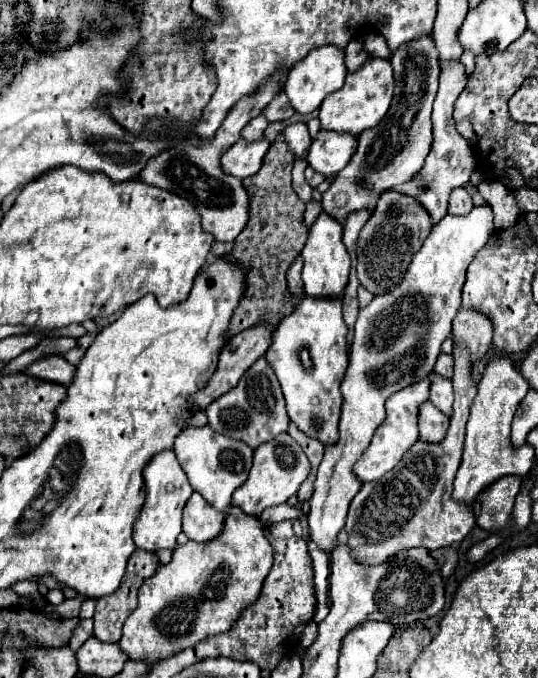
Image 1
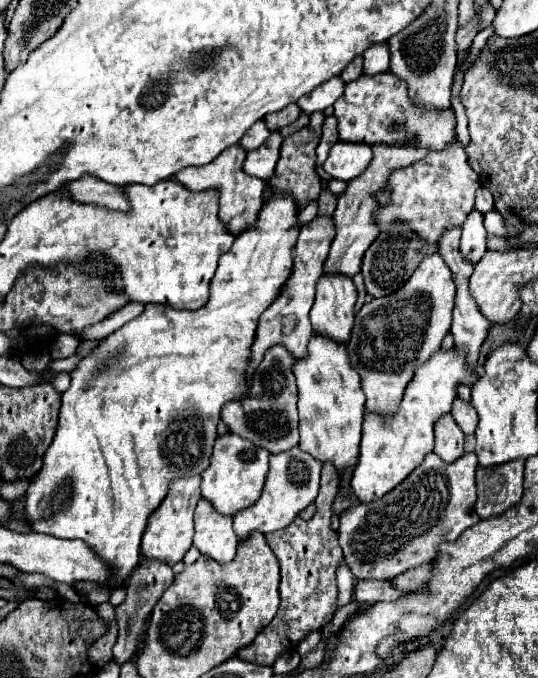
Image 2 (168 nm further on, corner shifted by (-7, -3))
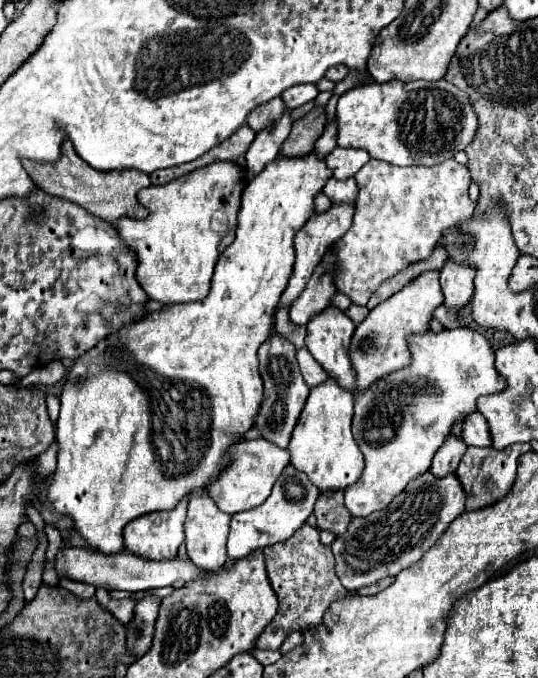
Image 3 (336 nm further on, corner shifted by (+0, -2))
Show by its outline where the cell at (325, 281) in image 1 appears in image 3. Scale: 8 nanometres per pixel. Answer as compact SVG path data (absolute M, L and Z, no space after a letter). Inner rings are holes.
M328 305L324 311L320 311L320 315L314 315L308 321L306 327L306 347L312 353L312 357L324 367L324 371L334 377L338 381L338 385L342 385L348 391L354 391L354 373L352 373L352 365L348 359L348 345L350 345L350 337L354 331L354 321L340 311L334 305Z

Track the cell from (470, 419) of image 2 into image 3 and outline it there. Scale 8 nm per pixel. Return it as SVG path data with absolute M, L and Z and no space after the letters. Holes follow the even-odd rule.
M474 411L468 419L462 423L462 439L466 445L476 445L476 447L488 447L490 445L490 431L486 419Z

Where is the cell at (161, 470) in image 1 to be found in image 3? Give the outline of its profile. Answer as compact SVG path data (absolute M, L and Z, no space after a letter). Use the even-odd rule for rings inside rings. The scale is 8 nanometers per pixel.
M188 497L172 511L156 511L142 515L124 527L126 551L144 559L172 559L184 543L184 519Z

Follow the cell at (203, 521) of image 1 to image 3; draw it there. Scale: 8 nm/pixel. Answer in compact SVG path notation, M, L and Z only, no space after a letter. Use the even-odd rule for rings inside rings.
M194 493L190 495L188 503L188 517L186 517L186 549L188 549L188 559L196 563L196 567L206 569L206 571L216 571L220 569L226 561L226 539L228 539L228 527L230 527L230 515L220 511L216 503L206 495L206 493Z

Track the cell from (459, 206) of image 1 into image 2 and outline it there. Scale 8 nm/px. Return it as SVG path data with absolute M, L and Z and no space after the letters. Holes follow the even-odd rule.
M471 212L463 224L463 236L459 244L459 252L463 258L467 258L473 266L483 258L487 244L485 244L487 232L483 228L483 214L481 212Z

